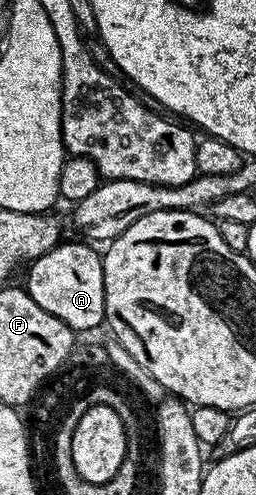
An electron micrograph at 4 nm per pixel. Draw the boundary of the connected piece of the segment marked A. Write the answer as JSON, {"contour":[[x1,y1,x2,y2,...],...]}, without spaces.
{"contour":[[63,240,44,256,29,263,30,275,24,281,24,288,56,320,64,320,75,332,94,330,103,325,106,316,106,293,104,292,104,272,102,254,85,241]]}

